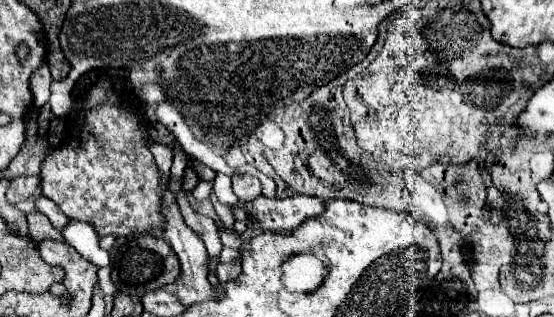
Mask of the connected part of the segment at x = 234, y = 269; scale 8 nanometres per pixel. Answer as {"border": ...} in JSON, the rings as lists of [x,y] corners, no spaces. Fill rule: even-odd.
{"border":[[[244,245],[240,247],[240,259],[236,259],[234,263],[224,263],[224,265],[220,265],[218,269],[216,269],[216,275],[218,275],[218,279],[224,283],[224,281],[230,281],[230,279],[236,279],[238,275],[240,275],[240,271],[242,271],[242,253],[244,253]]]}

